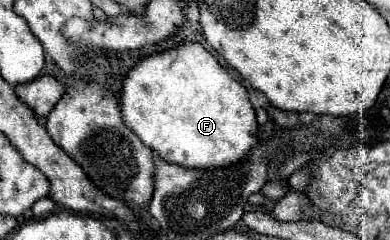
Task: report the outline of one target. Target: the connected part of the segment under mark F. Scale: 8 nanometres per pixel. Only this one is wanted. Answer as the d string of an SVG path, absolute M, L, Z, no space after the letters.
M189 39L177 47L139 59L139 63L127 71L123 77L119 111L125 125L129 125L147 147L151 147L161 159L167 159L167 163L183 167L223 167L225 163L243 159L245 151L257 143L257 119L247 89L231 79L201 43Z

